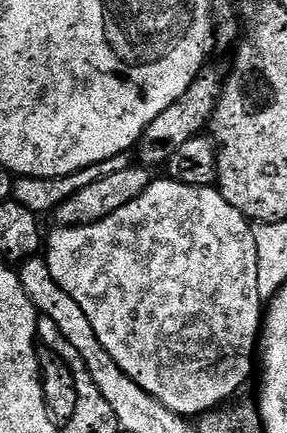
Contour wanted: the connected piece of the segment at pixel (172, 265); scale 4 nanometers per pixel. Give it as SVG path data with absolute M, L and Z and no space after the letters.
M166 177L152 181L145 193L129 205L121 205L117 213L109 213L96 223L84 227L59 227L48 234L45 239L45 258L49 265L49 273L53 273L53 281L81 305L81 313L89 317L89 325L93 325L93 333L101 341L101 345L117 361L117 365L137 385L168 407L176 415L198 417L206 411L214 411L216 407L234 400L235 395L247 383L251 370L257 367L257 344L261 339L261 324L265 318L265 303L257 289L257 241L252 224L214 186L194 187L178 183Z

